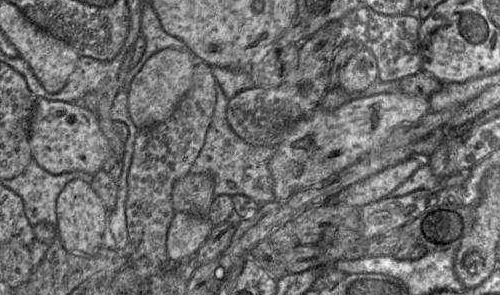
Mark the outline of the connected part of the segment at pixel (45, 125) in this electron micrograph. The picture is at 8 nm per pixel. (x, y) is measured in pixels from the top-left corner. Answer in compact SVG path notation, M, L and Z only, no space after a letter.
M37 98L30 124L29 143L33 160L47 172L58 175L72 171L96 174L112 149L99 127L98 116L82 103Z

